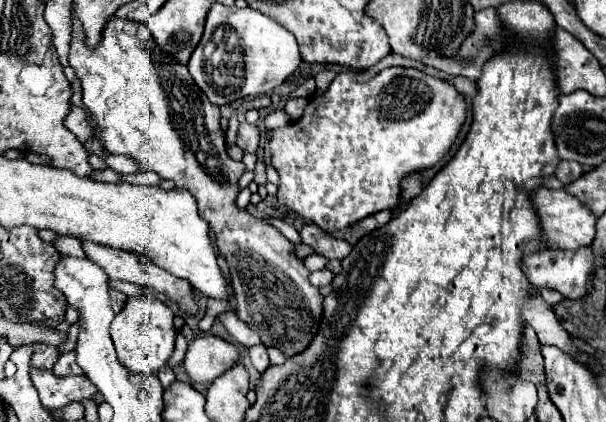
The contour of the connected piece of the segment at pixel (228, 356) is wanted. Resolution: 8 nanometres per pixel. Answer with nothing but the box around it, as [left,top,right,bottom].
[183,334,241,384]

